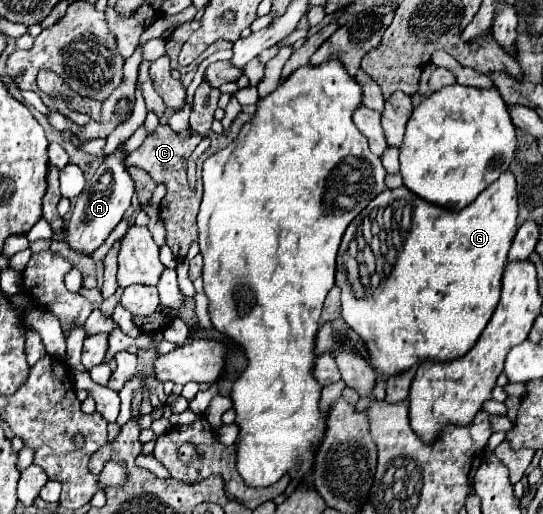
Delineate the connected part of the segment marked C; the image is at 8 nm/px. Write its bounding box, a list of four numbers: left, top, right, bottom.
[125,125,203,259]

